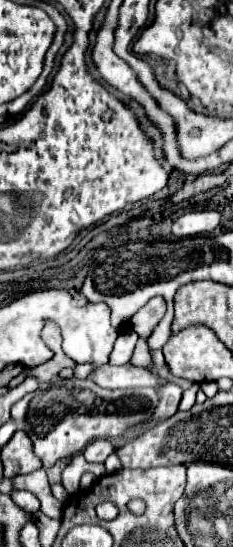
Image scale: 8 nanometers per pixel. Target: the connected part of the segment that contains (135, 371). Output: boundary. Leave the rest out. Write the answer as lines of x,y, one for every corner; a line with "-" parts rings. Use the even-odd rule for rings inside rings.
104,363
96,367
88,379
104,389
136,389
136,387
160,385
160,377
154,371
136,367
132,363
124,363
124,365

